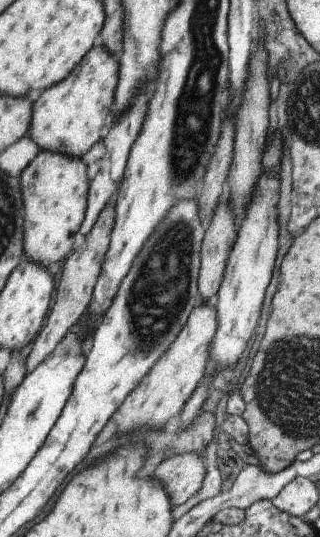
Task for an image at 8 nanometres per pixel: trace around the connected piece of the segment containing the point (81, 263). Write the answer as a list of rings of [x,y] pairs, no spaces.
[[[117,197],[107,203],[99,214],[93,229],[84,236],[84,242],[77,247],[63,263],[62,276],[56,289],[56,298],[48,316],[48,322],[33,341],[32,350],[27,359],[27,373],[36,370],[55,351],[56,347],[64,341],[68,331],[76,321],[86,313],[92,302],[94,290],[104,267],[106,256],[112,243],[112,233],[116,227]]]

